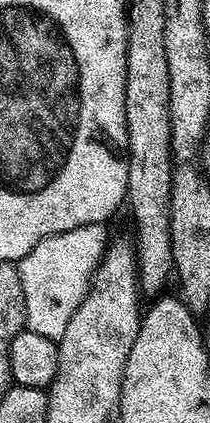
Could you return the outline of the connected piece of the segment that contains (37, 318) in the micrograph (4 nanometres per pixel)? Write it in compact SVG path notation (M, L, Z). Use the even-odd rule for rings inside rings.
M90 224L50 236L37 242L37 246L33 246L33 250L29 250L29 254L18 261L19 277L25 294L26 331L36 332L56 342L65 334L69 318L77 306L81 306L91 287L95 267L109 247L105 229L103 224Z

